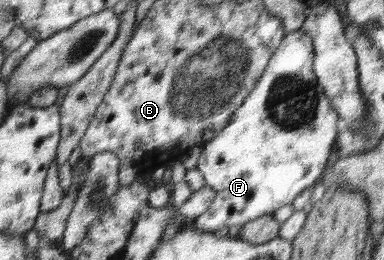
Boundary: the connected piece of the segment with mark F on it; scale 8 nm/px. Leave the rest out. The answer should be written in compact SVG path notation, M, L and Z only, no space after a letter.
M302 28L286 33L263 75L243 100L243 105L235 110L228 126L203 146L196 168L202 173L205 186L216 191L216 197L208 211L193 221L193 227L214 233L217 230L239 231L243 225L271 215L282 205L291 205L295 197L315 185L325 171L337 137L339 114L330 106L328 96L324 89L319 89L318 78L313 75L315 63L311 38Z

